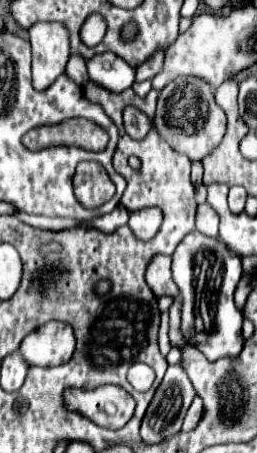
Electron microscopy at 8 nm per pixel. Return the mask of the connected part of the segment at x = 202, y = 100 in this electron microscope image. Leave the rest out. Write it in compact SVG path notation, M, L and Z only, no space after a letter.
M178 77L160 91L158 107L152 119L134 106L127 106L123 111L123 125L126 133L136 140L146 137L152 128L156 129L174 151L186 153L194 161L208 155L222 141L226 131L226 115L214 101L214 91L204 79Z

